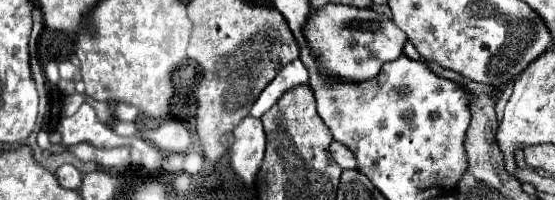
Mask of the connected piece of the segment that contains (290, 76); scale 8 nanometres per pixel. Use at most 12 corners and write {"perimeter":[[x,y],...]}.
{"perimeter":[[301,59],[285,65],[263,89],[253,117],[261,117],[291,87],[307,83]]}

